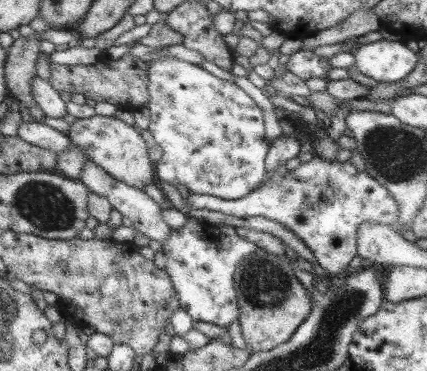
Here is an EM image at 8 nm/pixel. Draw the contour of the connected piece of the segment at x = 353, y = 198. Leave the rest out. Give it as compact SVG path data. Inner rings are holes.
M315 155L309 162L300 163L293 172L286 173L280 180L269 178L257 189L254 189L249 196L241 197L238 200L224 200L212 195L190 193L186 203L190 209L209 209L209 211L219 211L225 215L233 217L257 218L258 216L279 221L283 227L293 231L305 245L315 254L318 269L326 274L331 280L340 278L339 271L343 271L351 259L357 255L358 229L362 223L381 223L391 225L398 219L399 205L393 194L389 192L381 182L371 177L366 171L359 171L350 161L330 162L321 156Z

